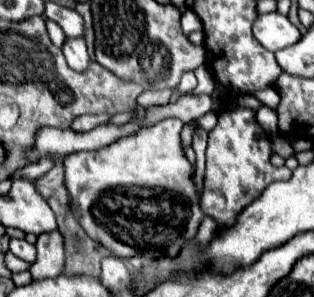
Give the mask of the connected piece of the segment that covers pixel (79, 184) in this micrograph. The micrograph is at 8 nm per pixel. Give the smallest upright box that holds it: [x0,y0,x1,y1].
[62,118,204,258]

